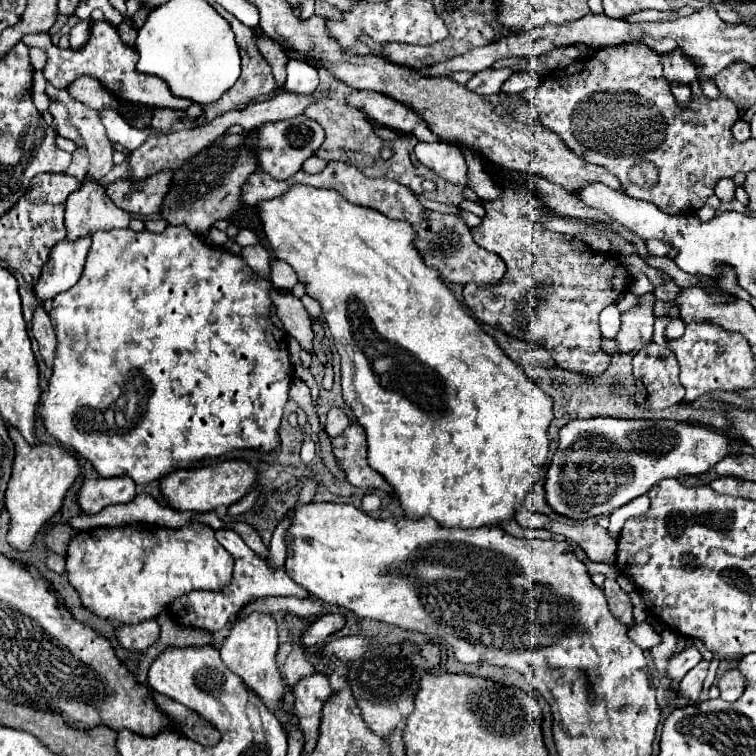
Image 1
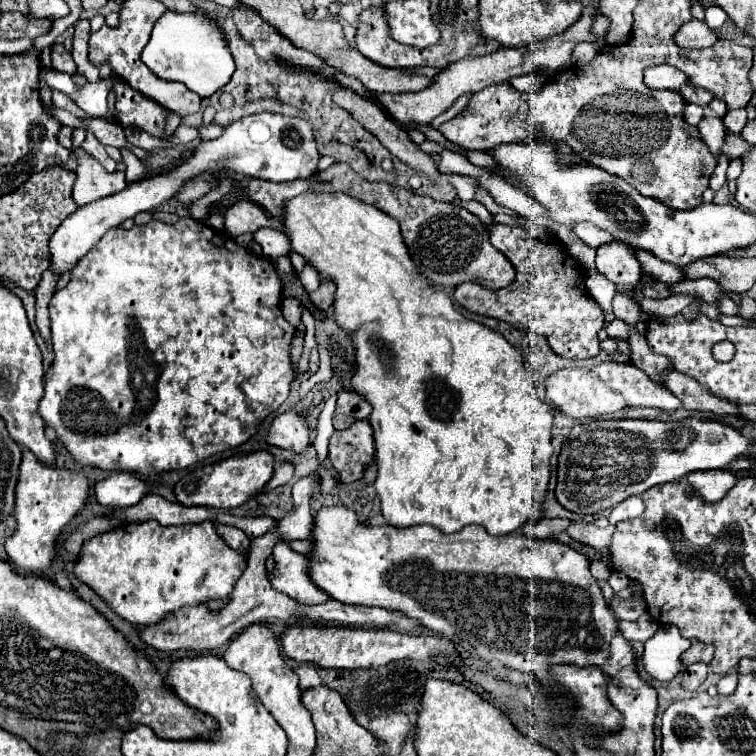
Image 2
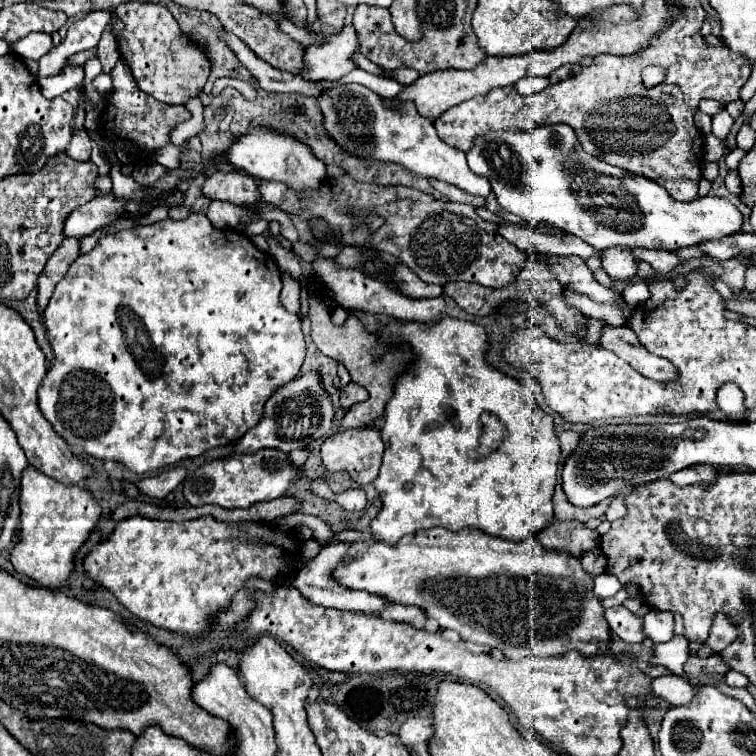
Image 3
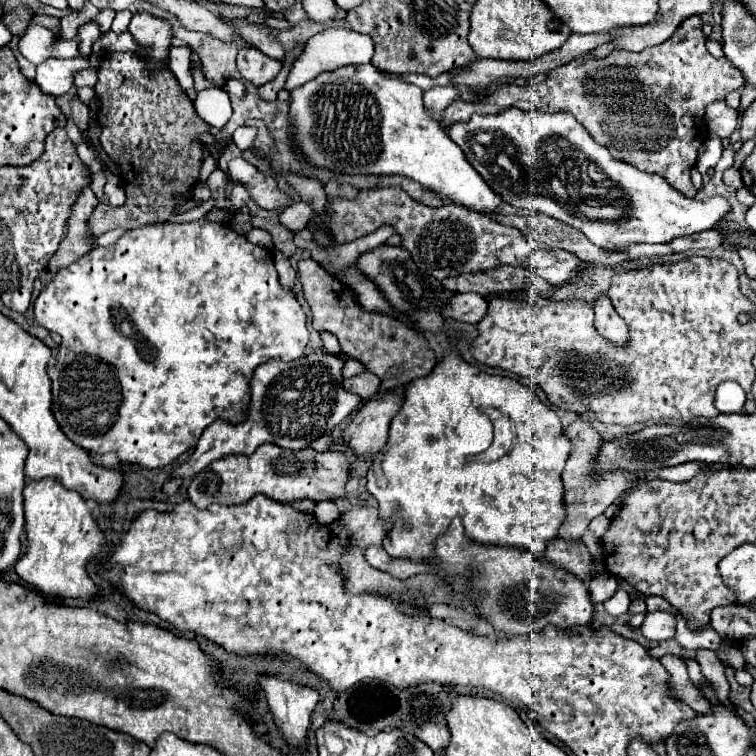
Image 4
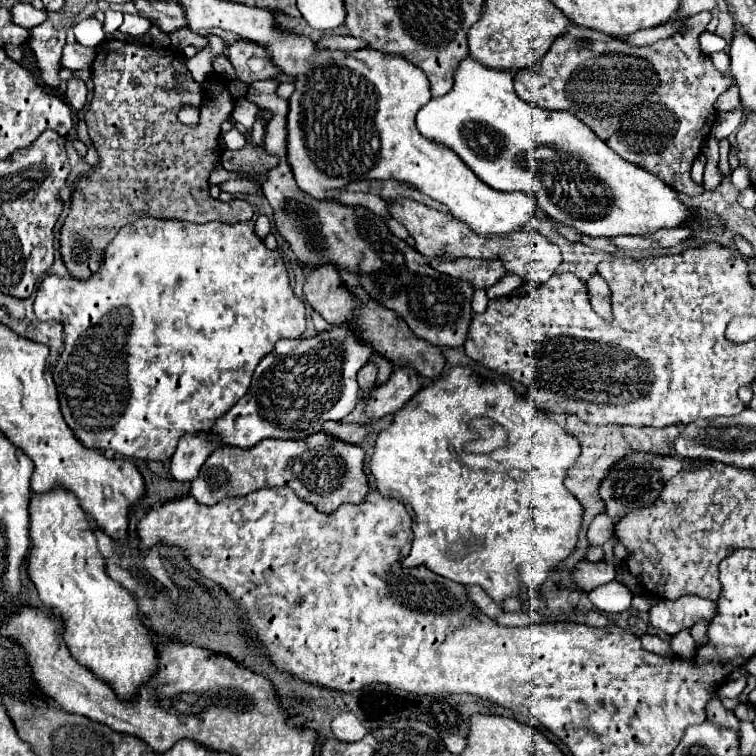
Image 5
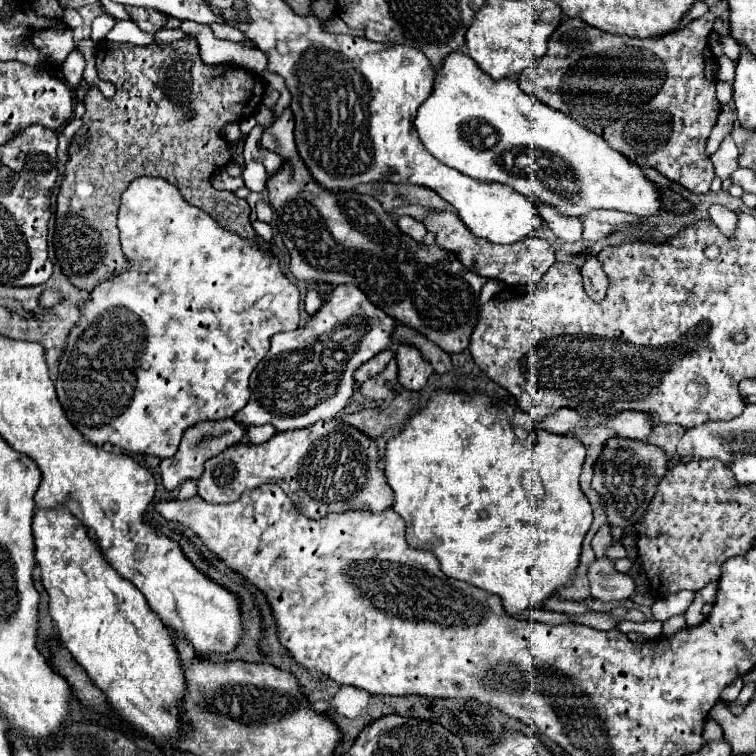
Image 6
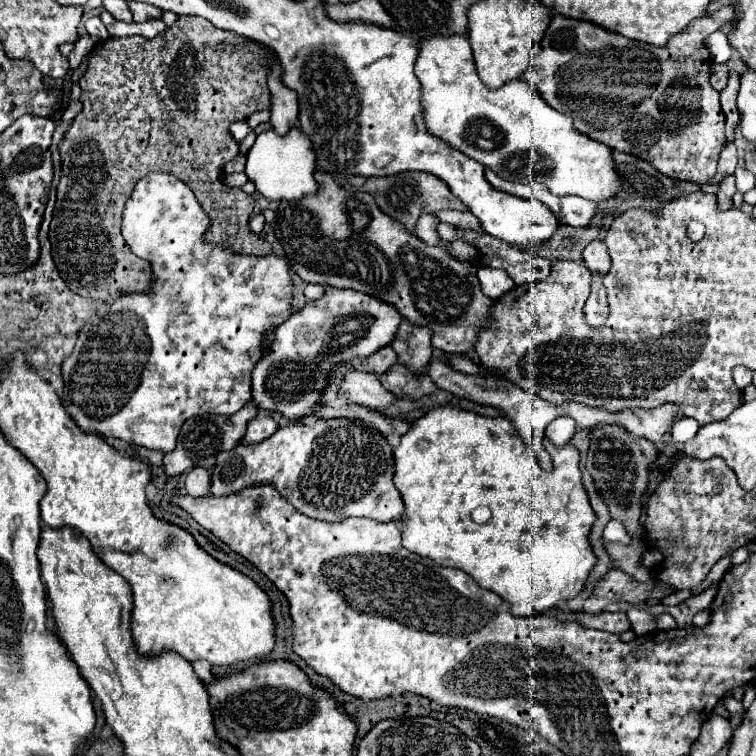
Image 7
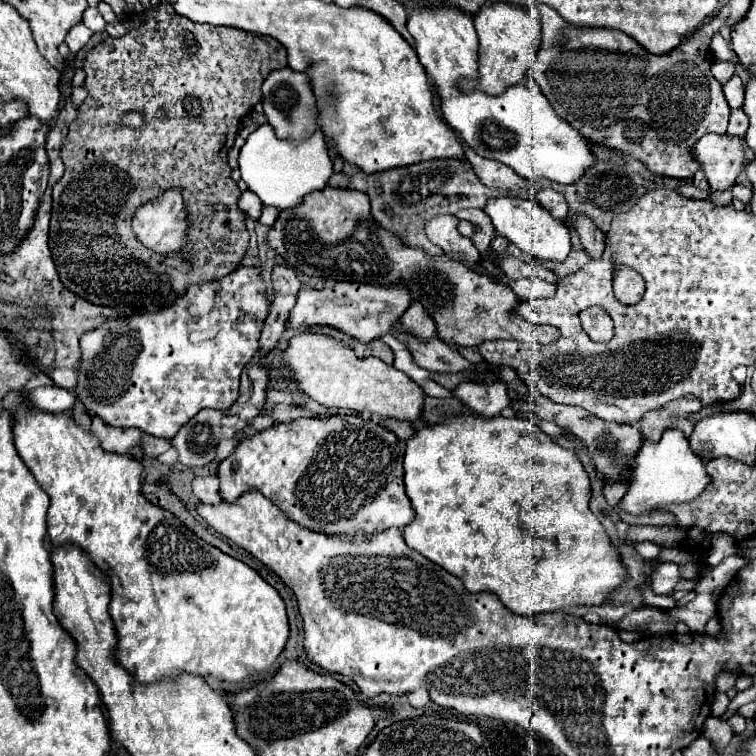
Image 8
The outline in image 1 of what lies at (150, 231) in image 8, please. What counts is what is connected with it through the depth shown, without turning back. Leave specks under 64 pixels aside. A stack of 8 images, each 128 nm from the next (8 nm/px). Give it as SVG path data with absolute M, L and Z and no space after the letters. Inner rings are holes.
M166 226L162 234L152 234L148 230L132 232L130 228L116 232L96 232L96 236L92 236L92 246L88 250L82 278L72 290L62 292L52 302L50 320L58 336L58 346L52 366L52 380L42 408L46 432L54 436L60 444L72 448L76 454L86 458L102 478L130 476L136 484L148 484L176 468L190 468L200 460L216 458L230 450L278 450L278 430L284 406L288 402L288 388L294 378L294 368L286 348L286 334L280 332L270 320L270 288L272 282L258 278L240 256L234 256L220 246L208 246L184 226Z

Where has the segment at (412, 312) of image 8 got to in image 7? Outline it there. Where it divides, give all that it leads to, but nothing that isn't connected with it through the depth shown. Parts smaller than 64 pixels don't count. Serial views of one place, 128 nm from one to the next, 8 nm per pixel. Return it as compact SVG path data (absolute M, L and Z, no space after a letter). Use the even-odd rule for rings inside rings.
M402 320L392 348L398 354L398 362L404 364L412 374L426 374L426 366L434 356L428 328L416 328L408 320Z

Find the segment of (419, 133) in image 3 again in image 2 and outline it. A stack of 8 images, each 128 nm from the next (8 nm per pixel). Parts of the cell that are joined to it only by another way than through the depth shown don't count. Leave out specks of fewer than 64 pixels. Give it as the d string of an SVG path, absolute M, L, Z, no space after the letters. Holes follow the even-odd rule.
M452 174L452 176L450 176L450 182L456 186L456 190L458 190L458 198L460 198L462 202L468 202L468 200L474 198L476 184L474 184L470 178L466 178L466 176L458 176L458 174Z

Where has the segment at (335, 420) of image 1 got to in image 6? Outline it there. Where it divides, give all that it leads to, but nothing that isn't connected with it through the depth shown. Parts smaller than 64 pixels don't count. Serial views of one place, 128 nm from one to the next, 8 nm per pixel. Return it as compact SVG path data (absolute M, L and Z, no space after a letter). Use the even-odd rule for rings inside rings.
M384 350L384 352L380 352L378 356L374 356L372 360L364 362L364 364L356 370L356 374L354 374L356 382L358 382L358 384L362 384L362 382L366 382L368 378L372 378L372 376L380 374L380 372L386 368L386 364L390 362L390 358L392 358L392 356L394 356L394 354L392 354L392 350Z

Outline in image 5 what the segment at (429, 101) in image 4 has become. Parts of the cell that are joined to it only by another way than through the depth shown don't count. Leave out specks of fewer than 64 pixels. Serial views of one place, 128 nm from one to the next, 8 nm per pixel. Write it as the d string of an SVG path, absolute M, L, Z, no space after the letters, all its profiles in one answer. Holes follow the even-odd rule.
M472 58L460 62L458 72L454 74L454 86L448 94L432 98L418 110L416 126L426 138L454 150L490 188L502 192L526 192L548 218L572 226L592 238L654 234L662 228L678 228L698 214L682 204L664 180L622 160L572 112L542 110L520 100L512 88L510 72L490 70Z

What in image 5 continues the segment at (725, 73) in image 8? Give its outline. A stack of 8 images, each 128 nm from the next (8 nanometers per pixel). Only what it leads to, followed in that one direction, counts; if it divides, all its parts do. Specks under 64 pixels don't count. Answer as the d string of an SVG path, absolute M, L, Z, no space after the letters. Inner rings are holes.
M732 86L724 94L720 94L720 98L716 102L718 112L730 112L730 110L736 110L738 106L740 106L740 94L736 92L736 86Z

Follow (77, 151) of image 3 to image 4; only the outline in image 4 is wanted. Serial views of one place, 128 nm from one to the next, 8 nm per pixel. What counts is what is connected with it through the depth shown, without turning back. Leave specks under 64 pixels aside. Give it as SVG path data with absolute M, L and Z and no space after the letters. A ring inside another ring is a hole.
M74 96L72 100L72 120L74 124L78 126L80 132L86 132L88 130L88 122L90 122L90 116L88 116L88 108Z

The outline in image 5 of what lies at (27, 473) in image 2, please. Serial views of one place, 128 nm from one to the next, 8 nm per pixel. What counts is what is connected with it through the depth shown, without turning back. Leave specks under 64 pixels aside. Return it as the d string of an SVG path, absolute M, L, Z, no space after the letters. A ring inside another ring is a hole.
M60 488L44 494L32 492L28 512L32 544L28 578L34 582L44 606L60 612L66 624L64 642L72 656L108 682L120 698L130 700L136 688L148 682L156 670L154 636L142 622L144 616L132 592L106 574L96 534L72 492Z

